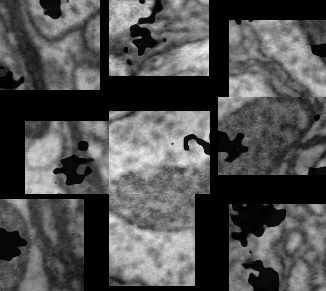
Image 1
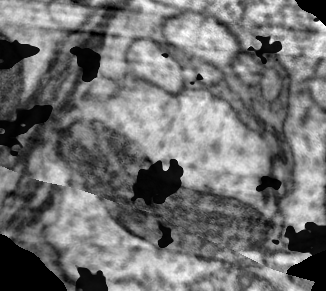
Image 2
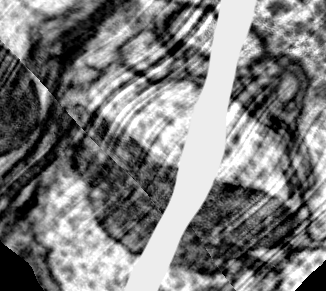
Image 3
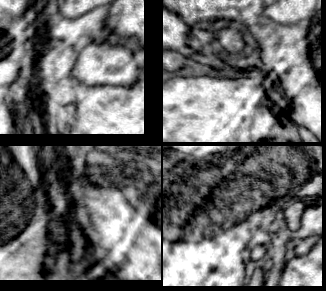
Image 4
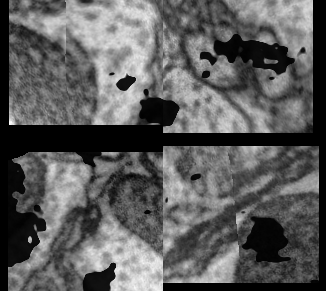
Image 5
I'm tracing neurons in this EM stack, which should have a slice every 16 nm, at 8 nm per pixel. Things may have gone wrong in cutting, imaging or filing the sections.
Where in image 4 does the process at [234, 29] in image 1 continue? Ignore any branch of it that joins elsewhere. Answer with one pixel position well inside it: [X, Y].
[231, 39]

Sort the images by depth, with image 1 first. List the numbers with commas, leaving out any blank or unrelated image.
1, 5, 4, 3, 2

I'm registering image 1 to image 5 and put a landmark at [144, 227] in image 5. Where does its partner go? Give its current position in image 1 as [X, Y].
[255, 113]

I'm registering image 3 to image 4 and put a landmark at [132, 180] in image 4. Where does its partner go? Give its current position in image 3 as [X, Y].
[110, 187]

